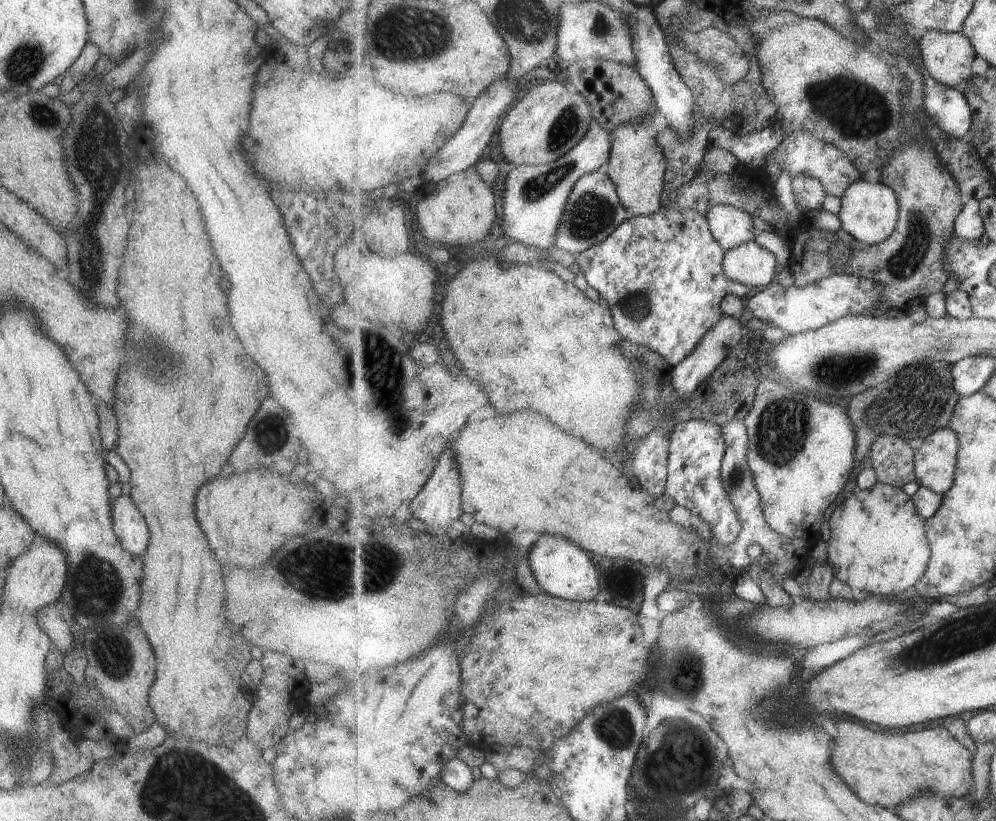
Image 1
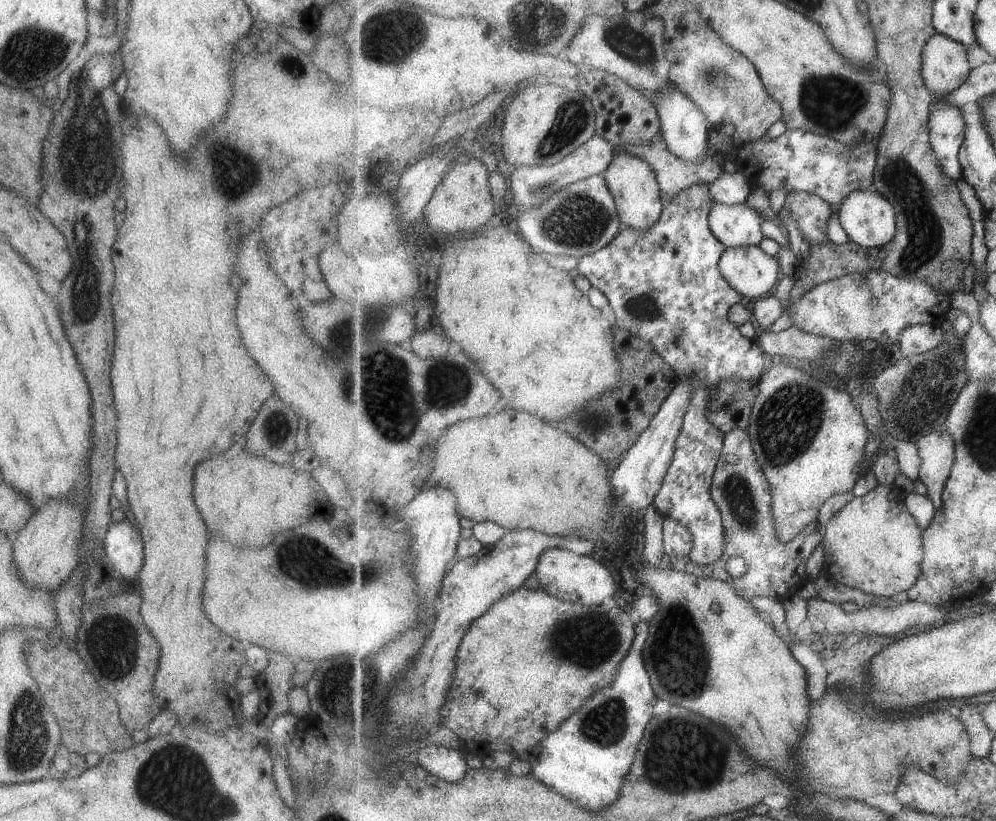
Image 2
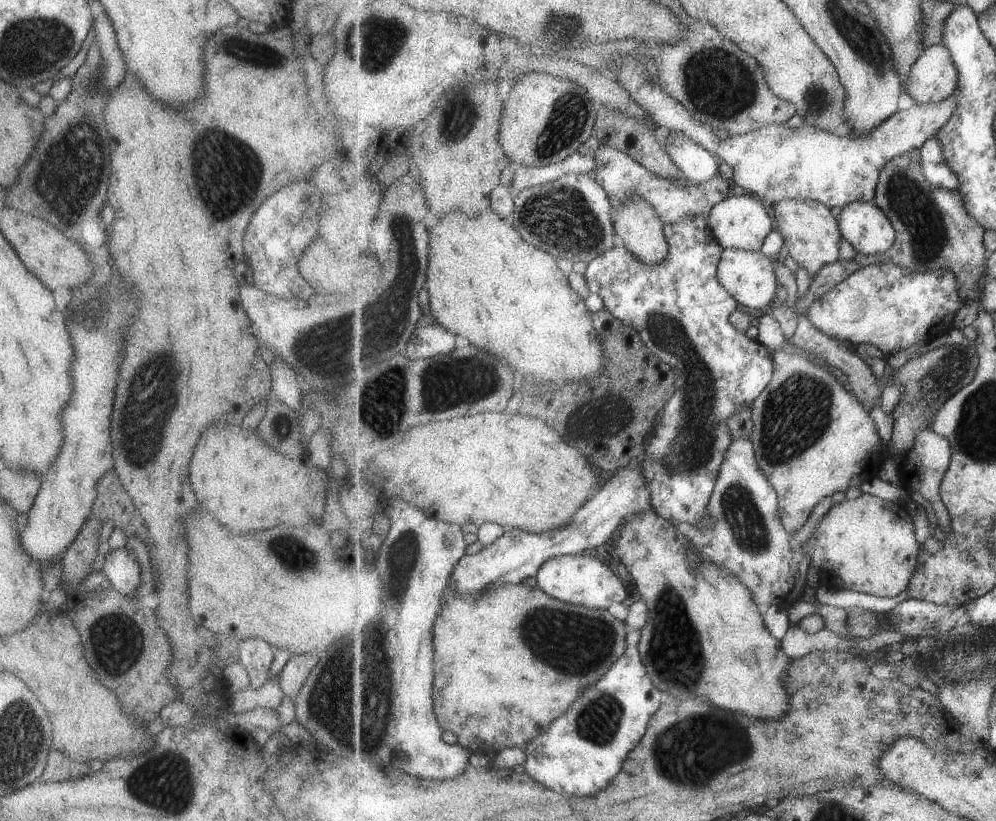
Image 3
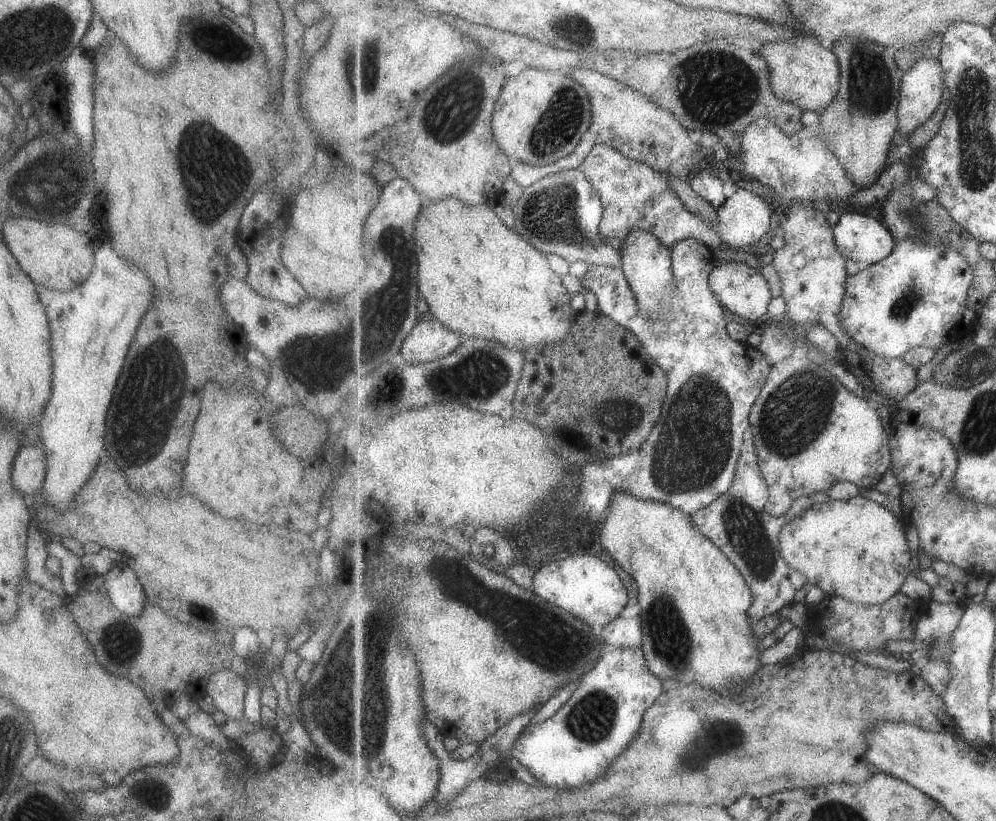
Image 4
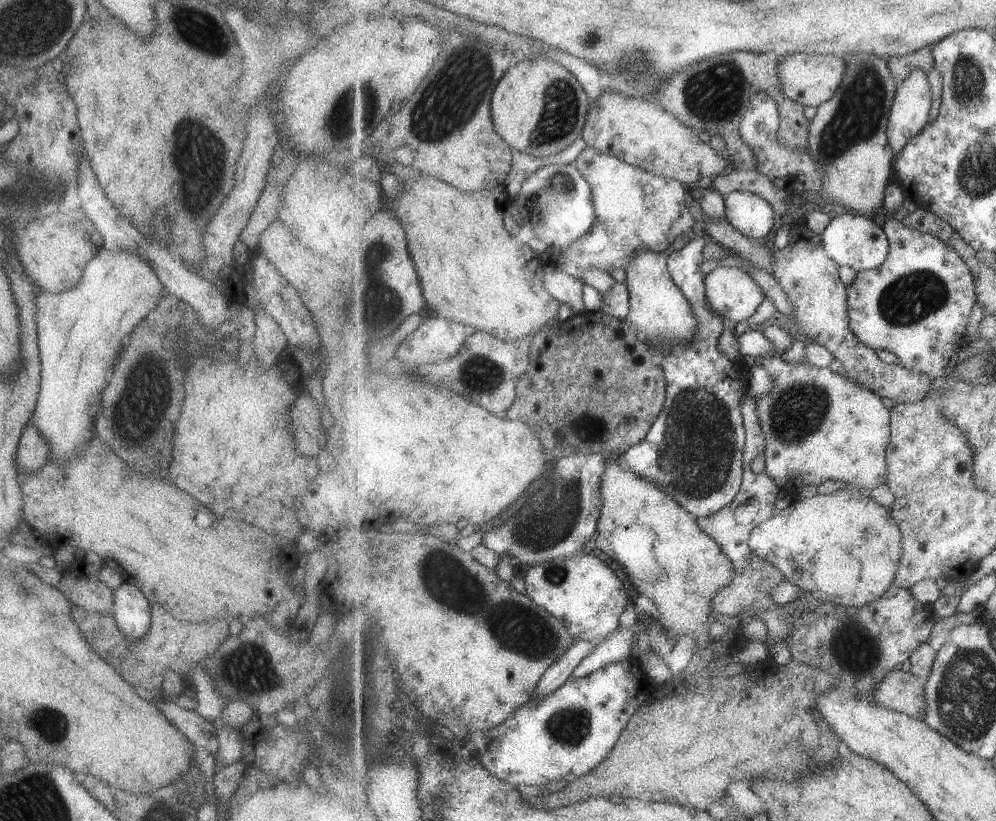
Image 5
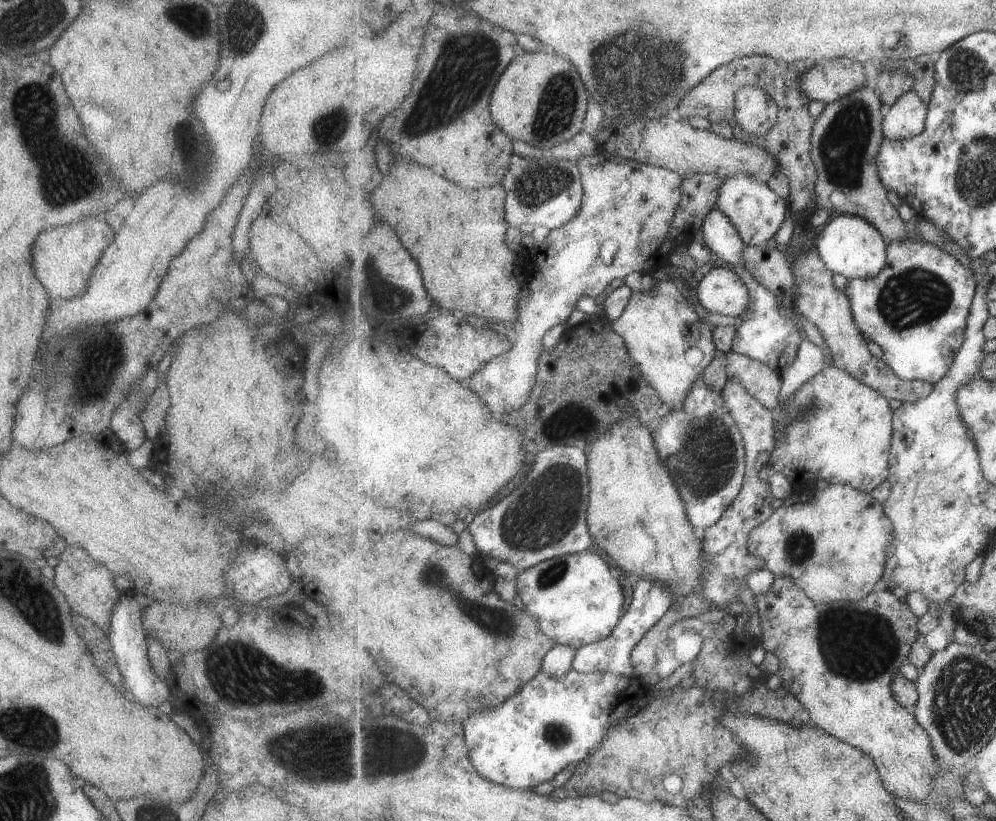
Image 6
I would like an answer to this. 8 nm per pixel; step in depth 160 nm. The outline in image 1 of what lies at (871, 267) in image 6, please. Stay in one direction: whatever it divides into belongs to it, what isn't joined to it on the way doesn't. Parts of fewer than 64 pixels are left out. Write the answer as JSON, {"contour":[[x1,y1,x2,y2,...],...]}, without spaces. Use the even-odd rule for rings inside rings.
{"contour":[[857,180,842,197,840,218,842,229,856,240,869,245,880,244,890,238,900,219,900,201,893,188,878,181,876,184,867,180]]}

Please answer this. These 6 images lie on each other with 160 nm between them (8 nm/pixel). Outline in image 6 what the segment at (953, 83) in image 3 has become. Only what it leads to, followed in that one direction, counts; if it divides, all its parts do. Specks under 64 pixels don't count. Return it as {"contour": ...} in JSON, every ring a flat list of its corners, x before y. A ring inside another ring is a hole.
{"contour":[[915,88,904,92,895,104,886,109,882,122,885,136,898,141,915,138,925,130,928,112,928,104]]}

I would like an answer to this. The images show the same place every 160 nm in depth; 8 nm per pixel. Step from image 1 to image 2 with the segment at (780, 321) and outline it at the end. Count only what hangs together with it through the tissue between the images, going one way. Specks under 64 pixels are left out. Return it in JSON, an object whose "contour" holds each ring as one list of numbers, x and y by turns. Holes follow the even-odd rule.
{"contour":[[877,269,857,271,828,280,807,292,796,303,792,300,779,302,771,293,756,300,752,314,759,326,769,328,781,316,784,305,793,324,805,332,837,342,859,343,870,338,883,347,898,344,899,334,907,324,943,324,943,320,948,320,947,312,951,309,949,296,939,294,924,281,901,279,893,273]]}

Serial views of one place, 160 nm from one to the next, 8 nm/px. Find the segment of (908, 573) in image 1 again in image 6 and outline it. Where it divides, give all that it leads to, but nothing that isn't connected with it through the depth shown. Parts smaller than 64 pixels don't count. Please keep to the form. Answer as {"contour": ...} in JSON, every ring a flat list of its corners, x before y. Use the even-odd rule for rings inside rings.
{"contour":[[841,483,823,490,795,492,783,501,771,518,756,526,749,537,750,551,765,561,767,570,777,577,792,578,818,603,858,601,869,596,884,576,888,546,894,539,893,521,885,514,884,504,875,500,872,493]]}

